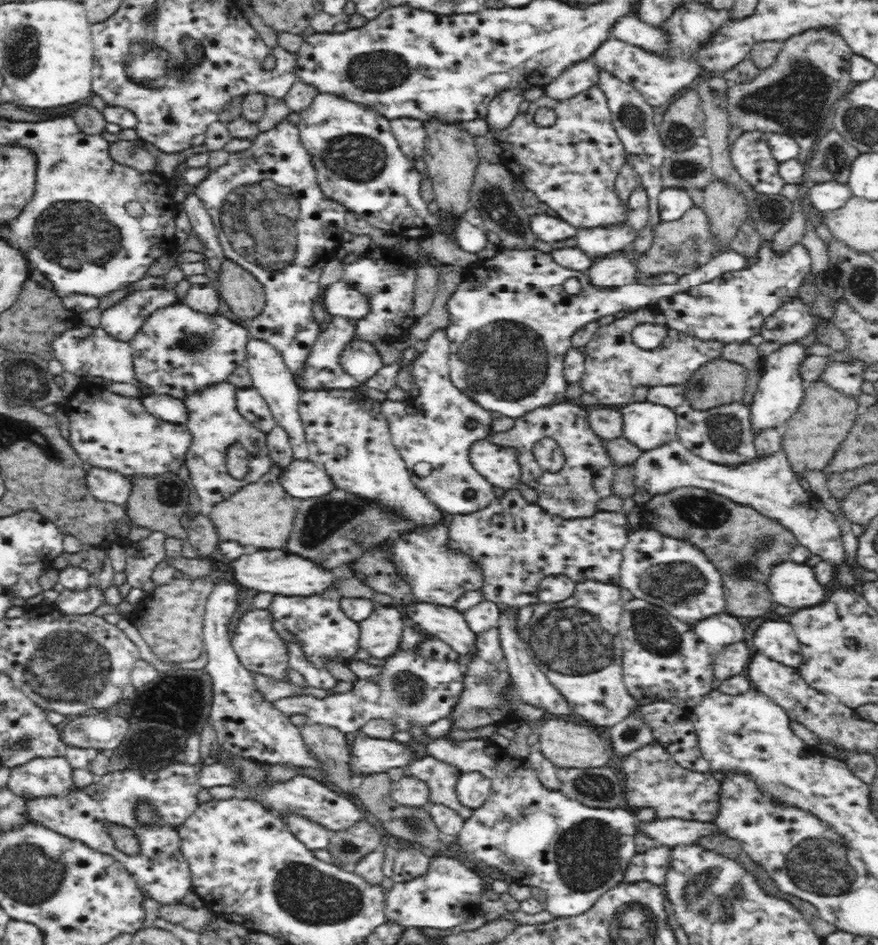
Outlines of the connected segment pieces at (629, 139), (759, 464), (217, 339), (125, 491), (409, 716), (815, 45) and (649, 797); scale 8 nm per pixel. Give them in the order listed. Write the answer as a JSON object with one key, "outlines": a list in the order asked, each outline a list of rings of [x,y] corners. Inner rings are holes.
{"outlines":[[[[600,72],[598,88],[607,98],[611,123],[627,153],[627,161],[634,167],[640,178],[640,187],[648,195],[650,230],[652,230],[653,238],[656,238],[656,228],[663,222],[658,200],[660,192],[665,189],[663,179],[665,145],[659,136],[659,129],[654,126],[654,108],[633,86],[621,82],[609,73]]],[[[671,440],[658,448],[644,451],[633,465],[635,482],[630,494],[638,504],[688,486],[724,496],[786,525],[799,539],[800,545],[806,546],[812,555],[820,556],[824,562],[836,563],[835,576],[840,585],[858,588],[857,572],[846,557],[836,516],[823,506],[814,493],[802,488],[783,448],[771,455],[758,456],[744,464],[729,467],[702,460],[680,441]]],[[[181,301],[157,308],[147,316],[143,327],[128,342],[133,350],[135,386],[140,388],[140,394],[144,391],[143,396],[171,396],[182,401],[188,400],[192,395],[207,391],[216,384],[227,382],[236,368],[246,366],[246,346],[250,339],[248,327],[233,322],[222,314],[196,311]]],[[[96,465],[85,468],[85,487],[89,496],[97,500],[97,503],[111,503],[118,506],[126,506],[132,494],[131,478],[124,473],[112,469],[100,468]]],[[[400,649],[394,656],[386,658],[382,671],[384,674],[376,682],[358,679],[353,682],[353,690],[348,692],[334,693],[324,698],[288,696],[276,700],[274,707],[287,717],[304,714],[308,722],[331,726],[344,734],[356,734],[369,720],[377,718],[392,721],[398,731],[408,732],[412,721],[428,727],[433,722],[450,717],[462,698],[466,682],[464,668],[458,662],[424,660],[415,649]]],[[[810,28],[806,32],[788,38],[783,44],[784,48],[777,54],[773,66],[762,69],[754,80],[730,87],[728,113],[732,126],[740,126],[744,131],[761,130],[768,134],[790,136],[800,144],[801,153],[798,161],[804,163],[813,152],[824,121],[831,118],[837,102],[856,84],[849,74],[853,52],[839,30],[831,28]]],[[[651,740],[646,746],[625,756],[623,762],[625,786],[628,787],[629,810],[656,808],[658,817],[676,817],[698,822],[712,822],[719,804],[719,777],[716,773],[693,771],[679,766],[664,744]]]]}

